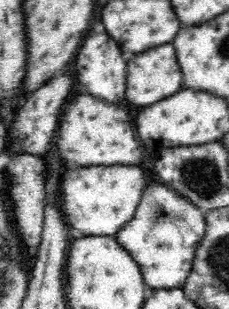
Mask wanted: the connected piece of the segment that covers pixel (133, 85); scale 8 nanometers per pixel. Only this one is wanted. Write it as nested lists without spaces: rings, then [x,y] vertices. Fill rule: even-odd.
[[[173,43],[150,48],[146,52],[136,54],[130,60],[130,68],[128,68],[128,102],[130,104],[148,106],[158,100],[164,100],[166,96],[172,96],[180,88],[182,88],[182,70],[180,70]]]

